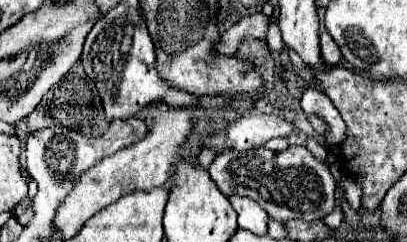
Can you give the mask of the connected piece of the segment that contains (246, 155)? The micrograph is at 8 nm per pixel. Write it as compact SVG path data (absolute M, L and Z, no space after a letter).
M289 146L285 152L271 152L267 148L253 148L245 152L225 150L209 166L209 174L225 196L239 194L255 200L271 218L287 222L301 218L307 222L321 220L335 204L335 186L327 164L315 160L305 146Z

